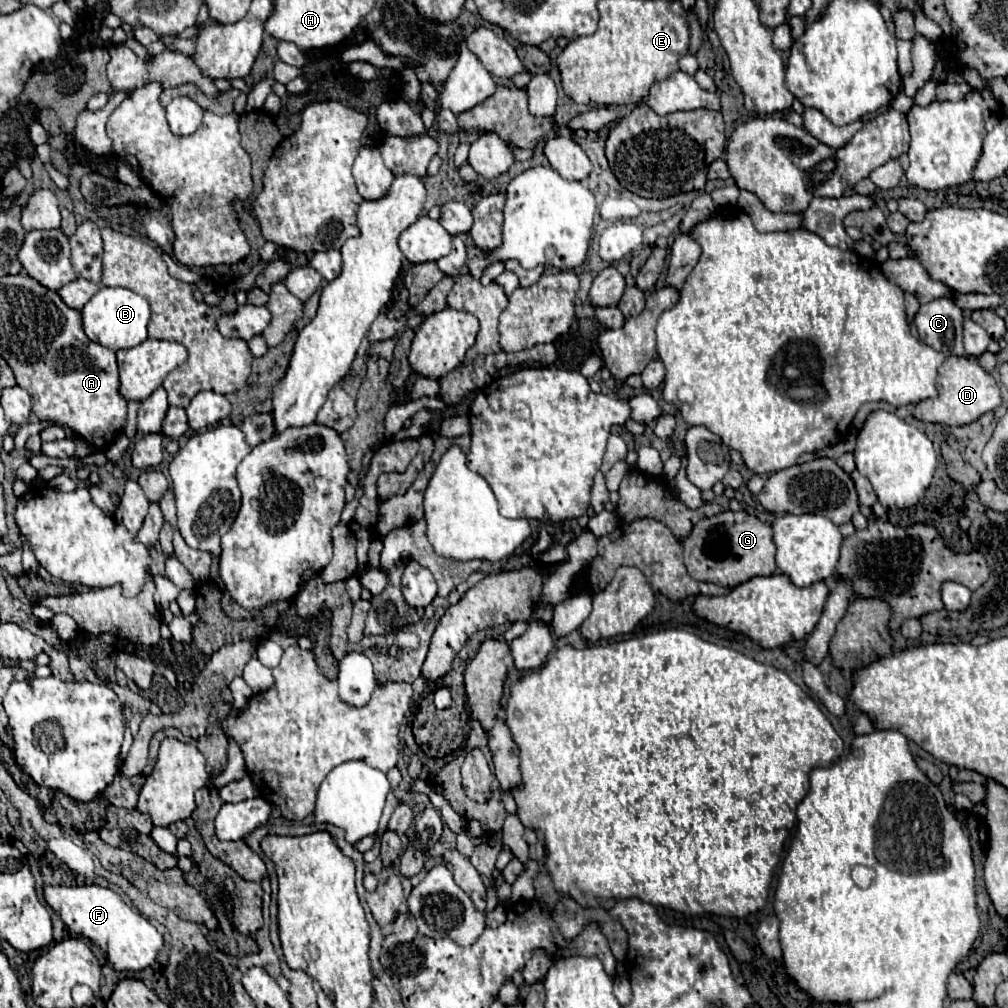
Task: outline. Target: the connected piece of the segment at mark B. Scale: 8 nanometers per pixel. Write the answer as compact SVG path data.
M100 288L88 304L82 308L84 332L92 342L98 342L110 350L134 348L148 338L148 322L150 322L150 304L140 294L128 288Z

